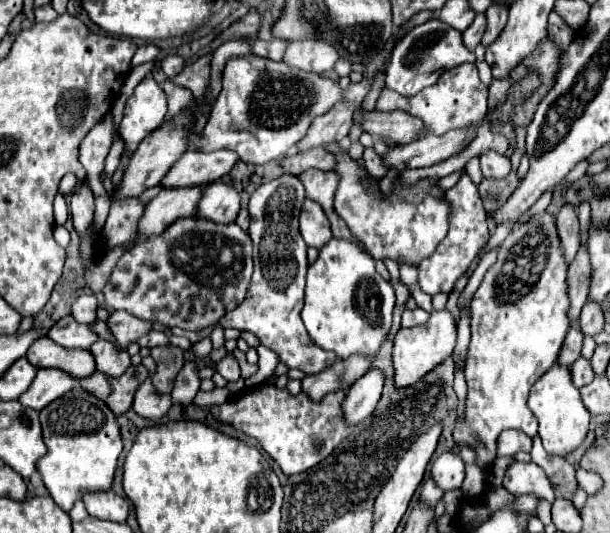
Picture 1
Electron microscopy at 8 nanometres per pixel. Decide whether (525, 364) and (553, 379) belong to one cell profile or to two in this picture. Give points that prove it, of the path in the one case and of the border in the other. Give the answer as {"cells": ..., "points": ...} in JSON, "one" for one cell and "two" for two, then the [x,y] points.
{"cells":"two","points":[[538,434],[538,419],[528,406],[530,390],[540,380],[542,374],[545,374],[545,371],[553,363],[557,362]]}

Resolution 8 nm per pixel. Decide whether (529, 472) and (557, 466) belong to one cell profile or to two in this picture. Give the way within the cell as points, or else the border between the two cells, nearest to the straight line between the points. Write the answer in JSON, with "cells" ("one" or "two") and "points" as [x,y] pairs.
{"cells":"two","points":[[530,462],[536,463],[537,465],[539,465],[539,467],[542,467],[543,471],[545,471],[547,477],[550,479],[550,482]]}

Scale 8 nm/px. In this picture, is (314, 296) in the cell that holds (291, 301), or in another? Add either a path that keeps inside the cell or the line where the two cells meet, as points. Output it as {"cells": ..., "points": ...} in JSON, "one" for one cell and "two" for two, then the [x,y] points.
{"cells":"two","points":[[310,265],[306,276],[306,289],[304,292],[304,305],[301,309],[301,319],[311,339],[324,350],[334,351],[338,358]]}

